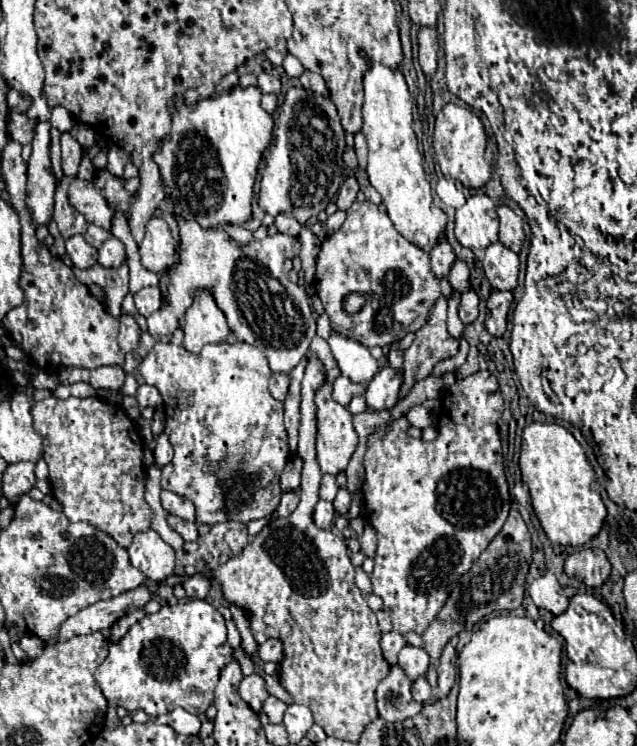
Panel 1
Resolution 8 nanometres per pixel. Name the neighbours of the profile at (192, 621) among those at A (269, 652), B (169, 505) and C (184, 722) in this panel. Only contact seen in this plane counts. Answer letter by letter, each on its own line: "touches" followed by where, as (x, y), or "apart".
A: apart
B: apart
C: touches (179, 707)

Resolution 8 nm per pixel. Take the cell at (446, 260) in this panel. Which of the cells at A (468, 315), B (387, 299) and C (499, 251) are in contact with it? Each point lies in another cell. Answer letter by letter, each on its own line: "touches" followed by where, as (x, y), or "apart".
A: apart
B: touches (431, 268)
C: apart

